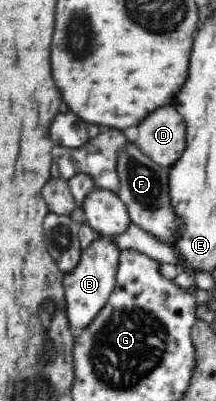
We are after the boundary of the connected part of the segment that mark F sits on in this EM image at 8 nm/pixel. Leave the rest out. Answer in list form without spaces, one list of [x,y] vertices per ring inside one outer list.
[[[126,140],[124,146],[116,152],[117,177],[119,199],[126,205],[131,222],[145,228],[152,236],[163,243],[174,236],[174,230],[182,226],[182,221],[176,219],[170,205],[170,193],[168,193],[168,173],[170,168],[154,163],[146,156],[137,144]]]

